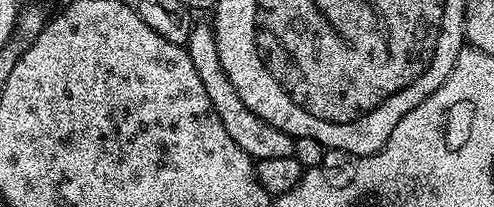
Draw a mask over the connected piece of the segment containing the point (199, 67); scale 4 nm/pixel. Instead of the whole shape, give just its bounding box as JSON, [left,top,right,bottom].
[186,24,294,161]

